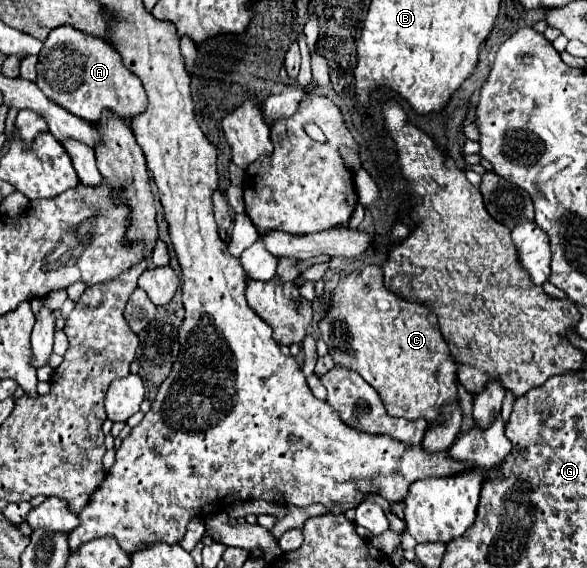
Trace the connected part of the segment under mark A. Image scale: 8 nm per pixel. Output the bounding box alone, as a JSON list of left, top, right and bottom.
[36,27,148,123]

